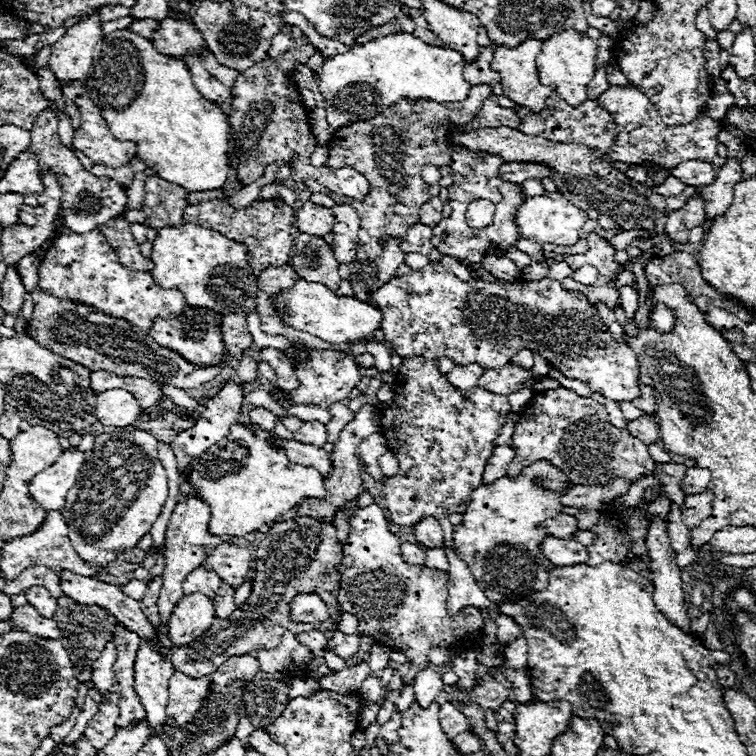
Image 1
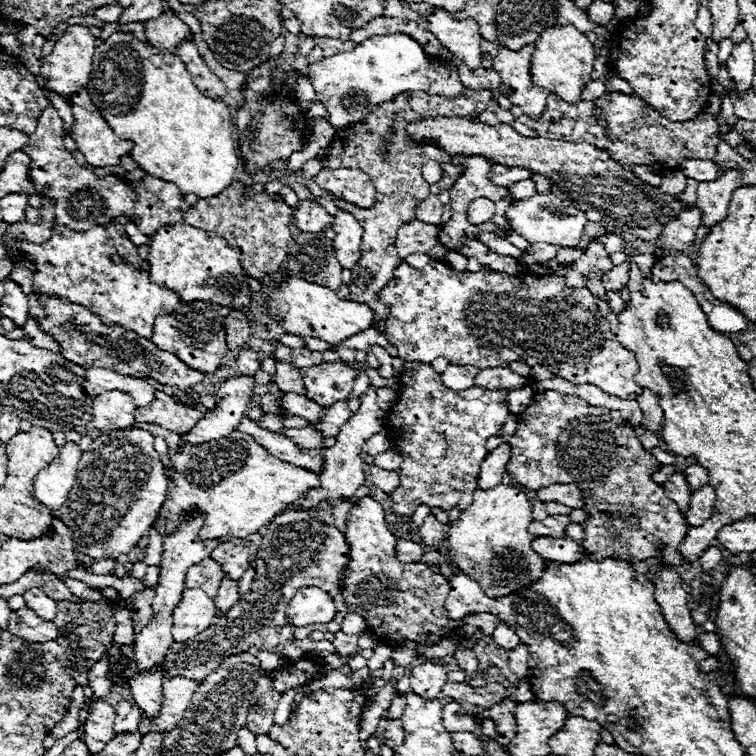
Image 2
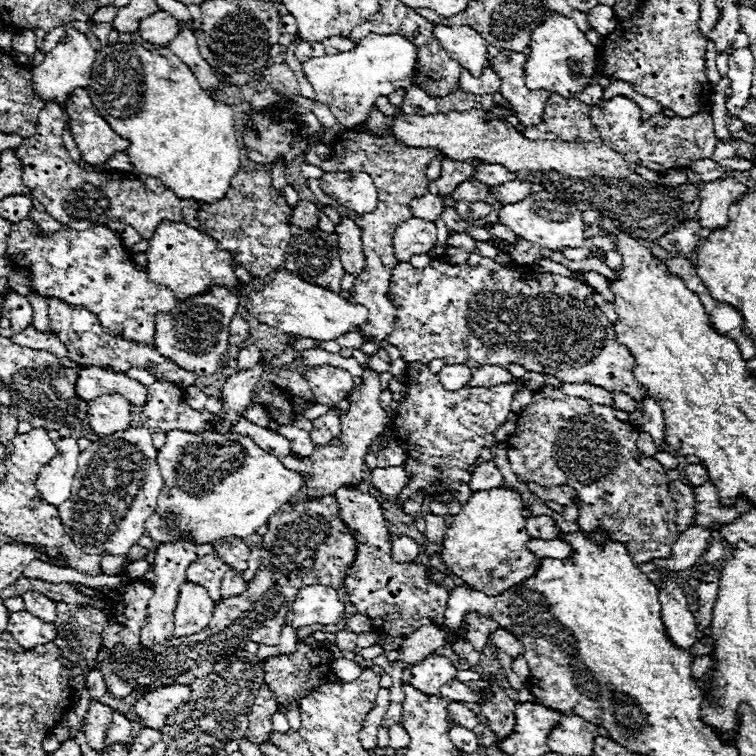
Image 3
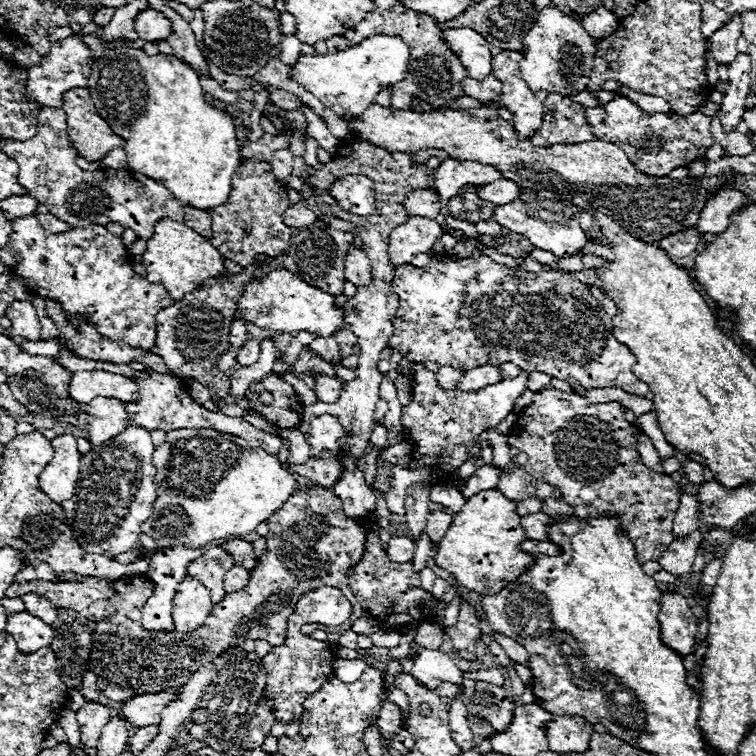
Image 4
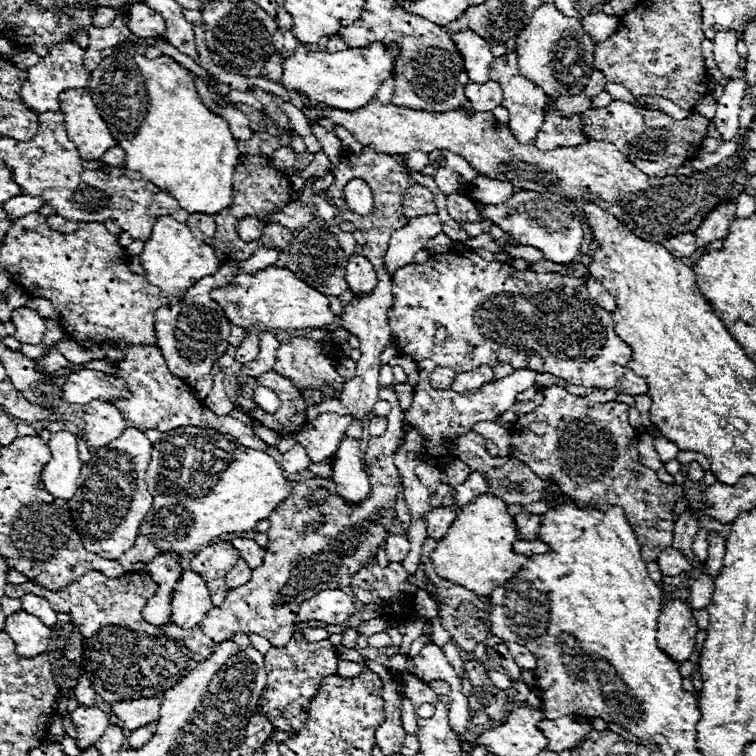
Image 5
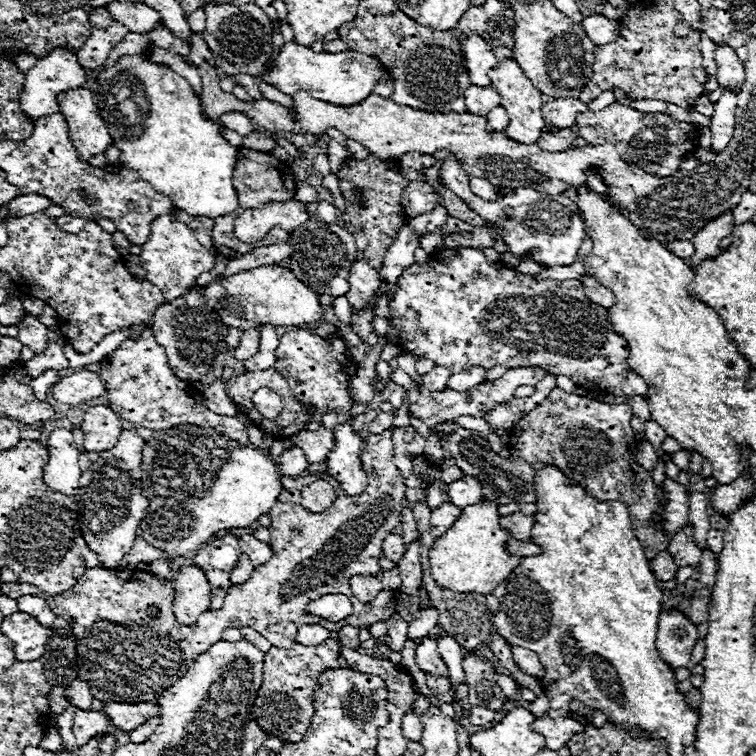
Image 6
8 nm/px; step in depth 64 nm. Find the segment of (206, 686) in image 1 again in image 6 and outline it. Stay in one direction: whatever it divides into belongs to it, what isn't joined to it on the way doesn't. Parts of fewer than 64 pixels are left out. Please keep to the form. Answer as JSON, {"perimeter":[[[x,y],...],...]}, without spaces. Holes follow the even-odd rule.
{"perimeter":[[[108,702],[104,712],[114,728],[130,732],[132,728],[144,724],[152,716],[158,716],[156,702],[140,702],[140,704],[124,704],[124,702]]]}

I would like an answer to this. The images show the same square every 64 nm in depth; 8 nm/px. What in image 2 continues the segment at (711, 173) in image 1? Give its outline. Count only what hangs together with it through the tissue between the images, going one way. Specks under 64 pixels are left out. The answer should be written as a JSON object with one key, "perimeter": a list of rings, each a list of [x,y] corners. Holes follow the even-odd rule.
{"perimeter":[[[690,160],[690,162],[684,162],[680,168],[678,168],[686,178],[692,178],[696,182],[712,182],[720,176],[720,168],[714,164],[714,162],[706,162],[706,160]]]}

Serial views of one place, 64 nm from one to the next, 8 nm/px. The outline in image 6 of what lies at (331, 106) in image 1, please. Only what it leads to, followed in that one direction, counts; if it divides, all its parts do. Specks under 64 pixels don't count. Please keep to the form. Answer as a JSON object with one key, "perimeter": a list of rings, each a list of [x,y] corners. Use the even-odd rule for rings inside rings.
{"perimeter":[[[292,42],[292,44],[282,46],[274,68],[264,70],[260,78],[264,82],[274,84],[278,90],[282,90],[288,96],[296,94],[298,90],[304,90],[304,92],[310,92],[310,96],[316,100],[324,100],[324,102],[330,102],[336,106],[354,106],[354,104],[360,104],[362,100],[366,100],[374,92],[374,86],[384,76],[388,78],[388,72],[376,56],[370,56],[364,52],[354,52],[354,50],[336,52],[336,54],[314,52],[306,46]]]}

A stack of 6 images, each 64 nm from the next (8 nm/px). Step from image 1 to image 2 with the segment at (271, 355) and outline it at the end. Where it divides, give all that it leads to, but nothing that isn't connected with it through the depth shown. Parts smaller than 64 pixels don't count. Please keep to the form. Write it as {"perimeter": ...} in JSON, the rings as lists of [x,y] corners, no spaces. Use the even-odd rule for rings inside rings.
{"perimeter":[[[274,354],[272,358],[276,360],[276,382],[280,386],[282,392],[296,392],[296,394],[302,394],[304,392],[304,382],[302,382],[302,376],[298,372],[296,366],[284,362],[284,360],[278,360]]]}

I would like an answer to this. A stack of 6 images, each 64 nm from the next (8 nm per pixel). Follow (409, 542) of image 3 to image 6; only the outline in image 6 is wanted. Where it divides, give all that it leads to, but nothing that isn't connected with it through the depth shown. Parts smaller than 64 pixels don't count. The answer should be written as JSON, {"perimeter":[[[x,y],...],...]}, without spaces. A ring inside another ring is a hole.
{"perimeter":[[[388,534],[384,538],[384,544],[382,544],[382,552],[386,558],[390,558],[392,562],[400,562],[404,552],[406,552],[406,546],[404,546],[404,540],[400,534]]]}

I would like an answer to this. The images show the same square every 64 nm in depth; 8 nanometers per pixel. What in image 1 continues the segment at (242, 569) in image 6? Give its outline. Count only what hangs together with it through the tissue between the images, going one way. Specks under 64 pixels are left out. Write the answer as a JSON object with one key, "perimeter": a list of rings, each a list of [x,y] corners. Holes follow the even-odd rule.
{"perimeter":[[[222,582],[220,592],[214,596],[212,604],[214,604],[214,618],[226,620],[226,618],[232,616],[232,612],[236,610],[236,604],[234,604],[234,590],[228,588],[228,584]]]}

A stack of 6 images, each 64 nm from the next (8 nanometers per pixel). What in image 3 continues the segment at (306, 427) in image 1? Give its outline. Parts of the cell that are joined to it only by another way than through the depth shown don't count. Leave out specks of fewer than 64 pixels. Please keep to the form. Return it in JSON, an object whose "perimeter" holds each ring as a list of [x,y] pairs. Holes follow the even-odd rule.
{"perimeter":[[[280,426],[276,432],[280,432],[282,436],[288,436],[288,440],[292,440],[292,450],[300,456],[310,456],[314,452],[314,442],[310,438],[310,432],[300,430],[296,426]]]}

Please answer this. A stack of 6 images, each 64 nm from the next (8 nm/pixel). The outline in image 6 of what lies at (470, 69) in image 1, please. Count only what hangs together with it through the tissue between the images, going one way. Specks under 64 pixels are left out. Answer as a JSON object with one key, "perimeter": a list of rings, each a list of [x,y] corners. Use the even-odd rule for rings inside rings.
{"perimeter":[[[470,84],[464,90],[464,98],[466,98],[466,108],[468,112],[476,114],[476,116],[486,116],[492,108],[500,106],[500,94],[496,92],[494,86],[474,86]]]}

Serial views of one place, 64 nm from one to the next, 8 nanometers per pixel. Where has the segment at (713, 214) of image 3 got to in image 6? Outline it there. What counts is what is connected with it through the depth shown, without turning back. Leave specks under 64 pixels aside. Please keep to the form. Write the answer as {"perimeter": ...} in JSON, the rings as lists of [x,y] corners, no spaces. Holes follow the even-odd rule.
{"perimeter":[[[728,210],[728,212],[720,214],[720,216],[716,216],[714,220],[710,220],[710,222],[708,222],[708,224],[706,224],[706,226],[692,238],[696,252],[694,252],[694,256],[692,256],[690,266],[696,268],[700,260],[704,260],[704,258],[712,258],[712,256],[720,254],[720,250],[718,250],[718,242],[720,242],[722,238],[730,236],[732,226],[734,226],[732,210]]]}

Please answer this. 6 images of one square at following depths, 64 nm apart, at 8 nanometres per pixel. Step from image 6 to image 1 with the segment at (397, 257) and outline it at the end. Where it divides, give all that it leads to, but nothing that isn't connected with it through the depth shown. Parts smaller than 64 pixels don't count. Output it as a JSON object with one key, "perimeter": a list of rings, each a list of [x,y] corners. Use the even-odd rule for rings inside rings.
{"perimeter":[[[414,224],[412,228],[408,228],[408,234],[404,236],[404,242],[402,242],[402,248],[404,252],[418,252],[418,254],[424,254],[428,256],[430,250],[434,248],[432,246],[432,228],[426,226],[426,224]]]}

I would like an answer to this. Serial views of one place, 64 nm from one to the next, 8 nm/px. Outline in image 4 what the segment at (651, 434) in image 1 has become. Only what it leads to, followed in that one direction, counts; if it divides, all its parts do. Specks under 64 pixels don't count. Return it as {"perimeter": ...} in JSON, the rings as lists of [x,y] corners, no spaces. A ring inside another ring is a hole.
{"perimeter":[[[646,434],[638,436],[638,452],[640,452],[644,464],[650,464],[650,468],[656,468],[656,472],[664,472],[660,466],[660,456],[658,456],[652,440]]]}

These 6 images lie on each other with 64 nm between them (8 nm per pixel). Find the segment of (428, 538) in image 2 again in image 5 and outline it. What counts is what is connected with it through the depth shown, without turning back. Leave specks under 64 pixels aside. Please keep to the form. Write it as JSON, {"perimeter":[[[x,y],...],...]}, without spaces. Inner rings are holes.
{"perimeter":[[[434,508],[428,514],[428,536],[434,540],[442,540],[456,518],[456,512],[450,508]]]}

